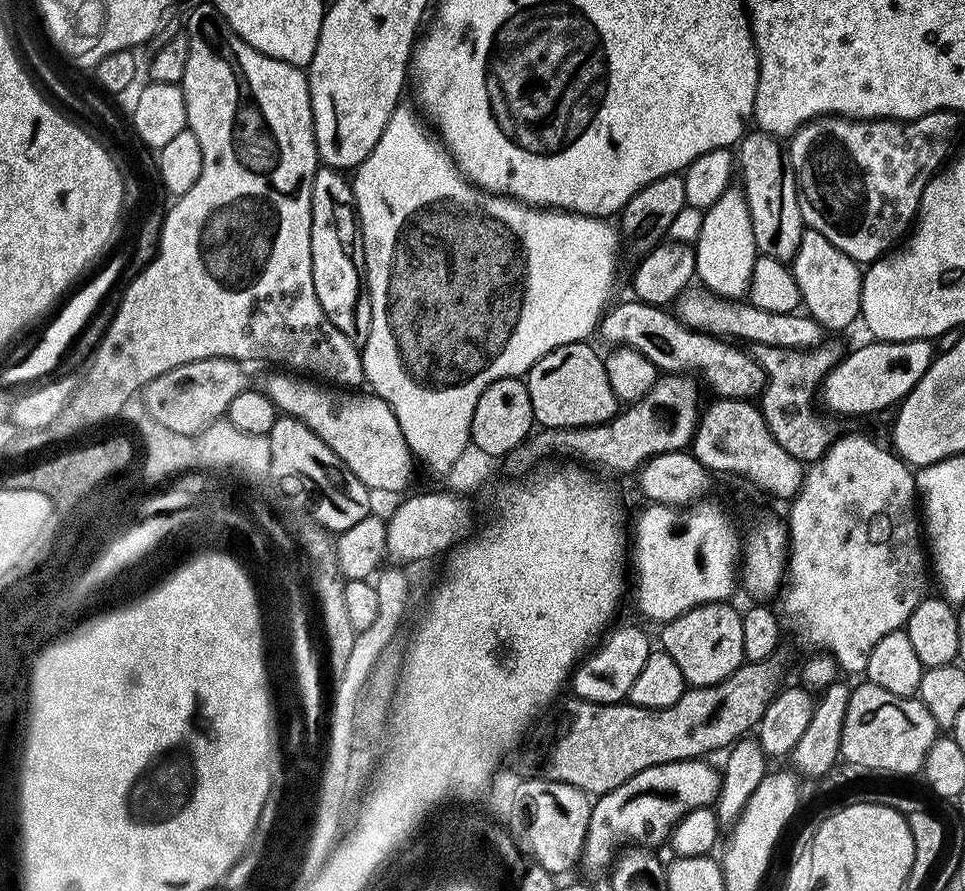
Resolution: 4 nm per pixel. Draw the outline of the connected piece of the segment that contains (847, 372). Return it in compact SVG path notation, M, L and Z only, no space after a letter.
M873 339L872 344L864 344L861 348L856 348L852 353L845 355L842 359L832 367L831 371L828 372L828 376L824 380L822 385L822 404L825 409L829 408L827 411L829 413L837 412L840 416L868 416L871 412L884 412L889 408L889 410L895 409L897 404L901 402L909 393L912 392L914 386L921 380L922 376L925 374L926 370L932 364L936 357L935 345L928 340L877 340Z

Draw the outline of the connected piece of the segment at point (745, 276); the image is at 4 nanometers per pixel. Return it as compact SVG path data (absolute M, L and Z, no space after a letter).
M730 187L718 202L714 202L714 206L703 209L703 214L700 232L694 241L695 279L715 296L724 296L728 300L747 297L758 255L747 198L739 187Z

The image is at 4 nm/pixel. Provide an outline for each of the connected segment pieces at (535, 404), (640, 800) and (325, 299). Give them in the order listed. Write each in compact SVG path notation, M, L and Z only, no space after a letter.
M579 340L566 346L550 350L526 374L530 406L534 410L534 421L541 429L545 428L593 428L595 424L606 424L618 414L618 401L606 378L604 356L591 348L591 343Z
M704 758L684 761L666 762L664 765L650 766L638 774L634 774L626 782L622 782L616 789L601 795L592 804L592 813L588 819L586 830L586 842L584 843L584 855L582 868L588 872L604 872L615 865L618 853L625 846L643 846L649 850L656 850L659 844L667 845L672 832L690 814L699 808L707 808L715 805L716 797L720 794L721 769L712 764L707 764Z
M320 166L316 169L316 177L312 183L312 217L310 218L310 254L312 255L312 273L314 274L314 294L318 294L318 302L322 302L324 317L350 342L362 346L370 334L372 307L368 293L368 281L364 271L364 239L360 237L360 222L356 215L356 199L352 193L349 177L343 171Z

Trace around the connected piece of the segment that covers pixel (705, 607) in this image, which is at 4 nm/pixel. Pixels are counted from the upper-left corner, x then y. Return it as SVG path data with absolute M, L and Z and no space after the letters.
M728 602L703 604L692 608L686 614L667 621L660 632L659 647L678 662L685 681L691 687L714 687L723 683L745 662L743 652L742 624L739 611L732 609Z

